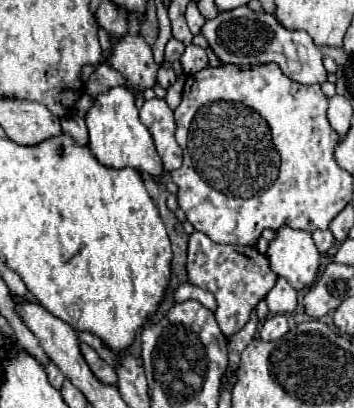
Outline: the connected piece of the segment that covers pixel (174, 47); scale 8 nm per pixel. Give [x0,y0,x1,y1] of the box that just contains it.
[164,37,184,63]

